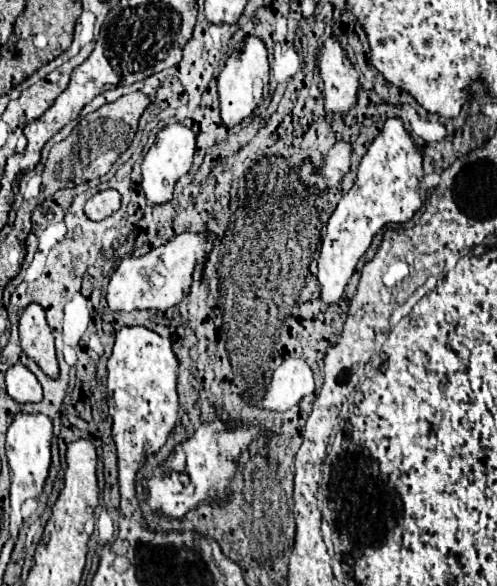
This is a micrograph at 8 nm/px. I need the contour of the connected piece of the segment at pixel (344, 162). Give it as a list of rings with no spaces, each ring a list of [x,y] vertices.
[[[342,139],[336,141],[328,153],[324,169],[320,173],[312,173],[310,185],[318,191],[338,185],[340,179],[350,171],[350,159],[352,159],[352,145]]]

